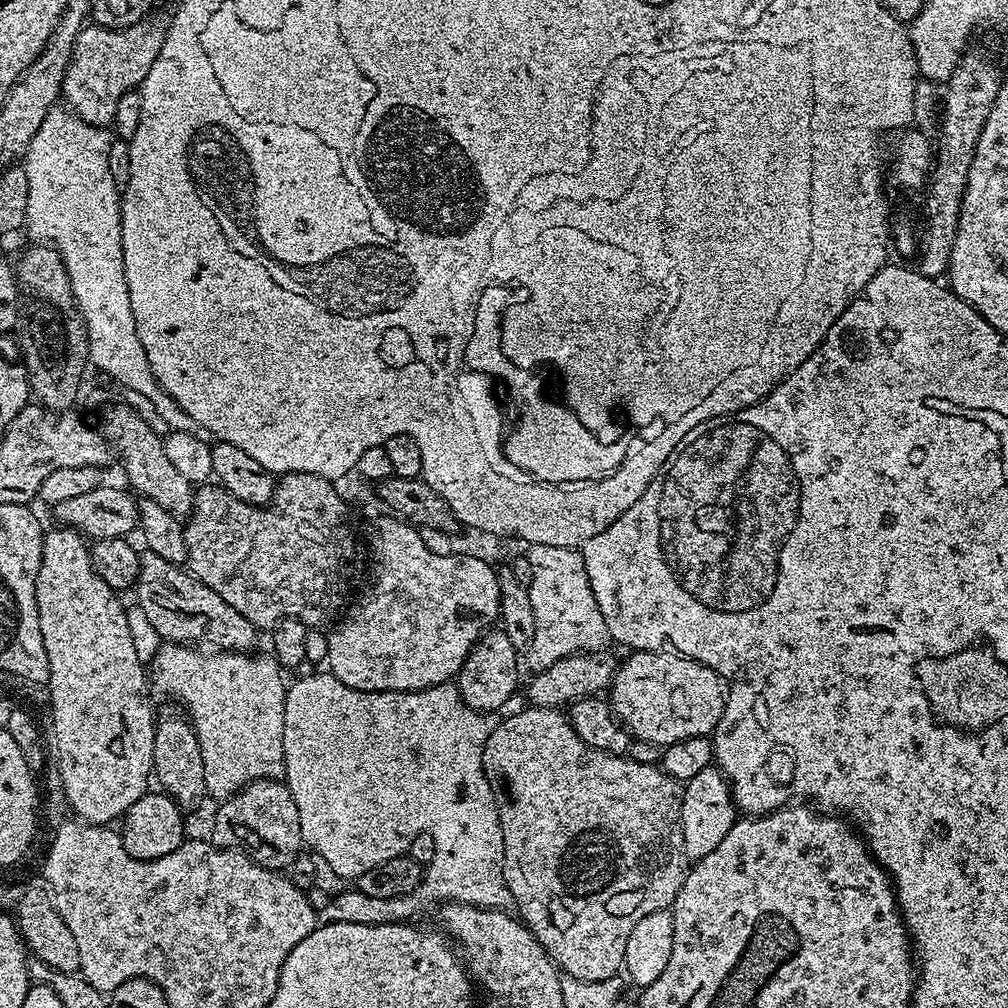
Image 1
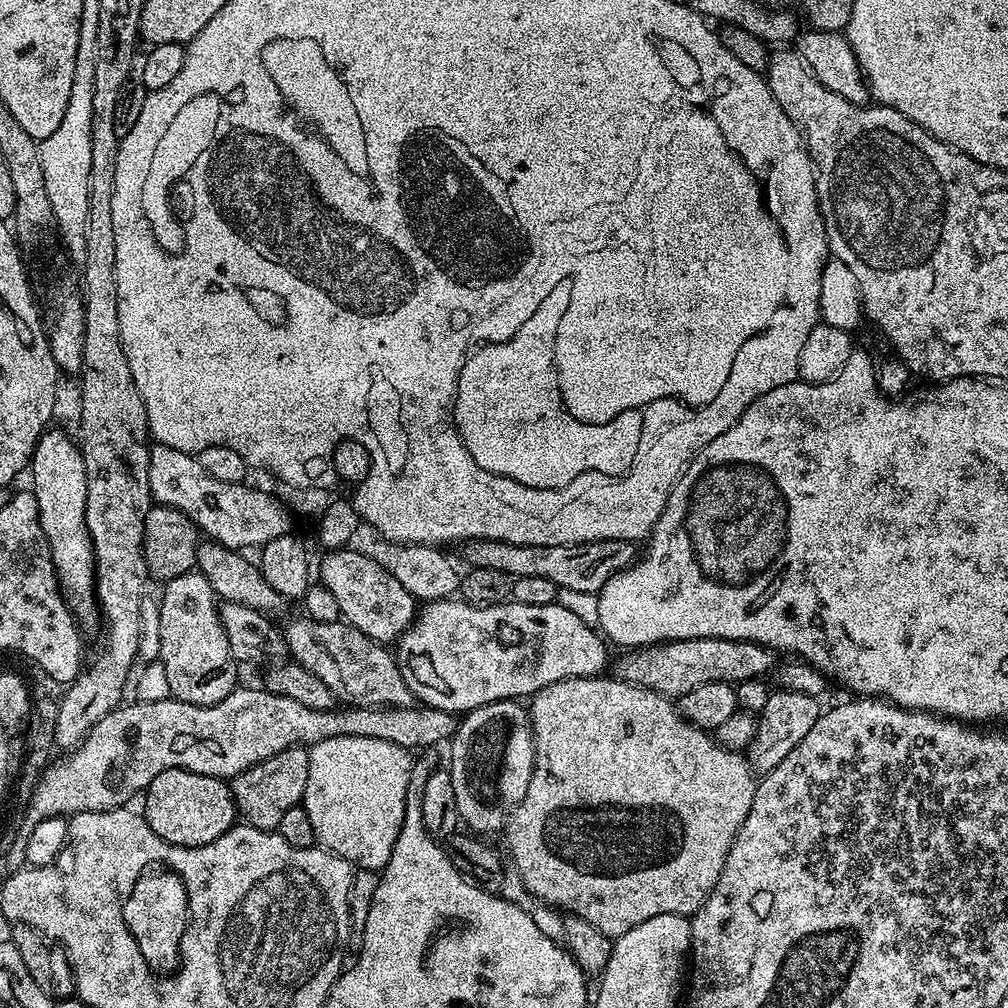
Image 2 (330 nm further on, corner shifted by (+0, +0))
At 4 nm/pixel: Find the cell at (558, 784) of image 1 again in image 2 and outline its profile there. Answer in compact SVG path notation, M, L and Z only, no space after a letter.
M599 675L559 680L550 686L546 686L541 692L537 692L535 696L531 697L530 715L532 718L532 735L536 738L536 765L534 766L534 774L530 778L530 786L526 790L526 798L522 798L522 802L508 818L506 833L508 832L508 852L512 855L513 865L511 864L511 867L516 875L520 877L520 881L530 890L530 894L537 896L543 904L548 904L551 908L555 908L561 913L582 918L586 922L590 922L590 926L598 926L598 930L602 930L602 934L615 938L626 934L626 930L634 930L634 926L642 926L642 922L646 922L649 918L654 918L658 914L678 914L679 916L689 918L695 916L697 910L702 907L706 902L706 898L714 890L714 886L722 874L722 866L726 862L726 854L730 850L730 846L734 842L742 822L746 822L746 814L750 814L750 802L754 802L758 780L754 775L752 765L748 762L747 755L726 750L717 742L715 735L709 734L703 728L695 728L689 720L685 720L680 715L679 707L669 697L663 696L661 692L655 692L649 688L639 688L633 684L627 684L624 680L615 678L604 679L603 675Z

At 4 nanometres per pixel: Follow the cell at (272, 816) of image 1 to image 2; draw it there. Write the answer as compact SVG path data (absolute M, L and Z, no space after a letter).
M297 746L282 750L274 754L274 758L266 758L266 762L258 762L253 768L231 777L230 787L237 813L255 828L275 830L286 810L297 807L303 801L309 770L308 748Z

